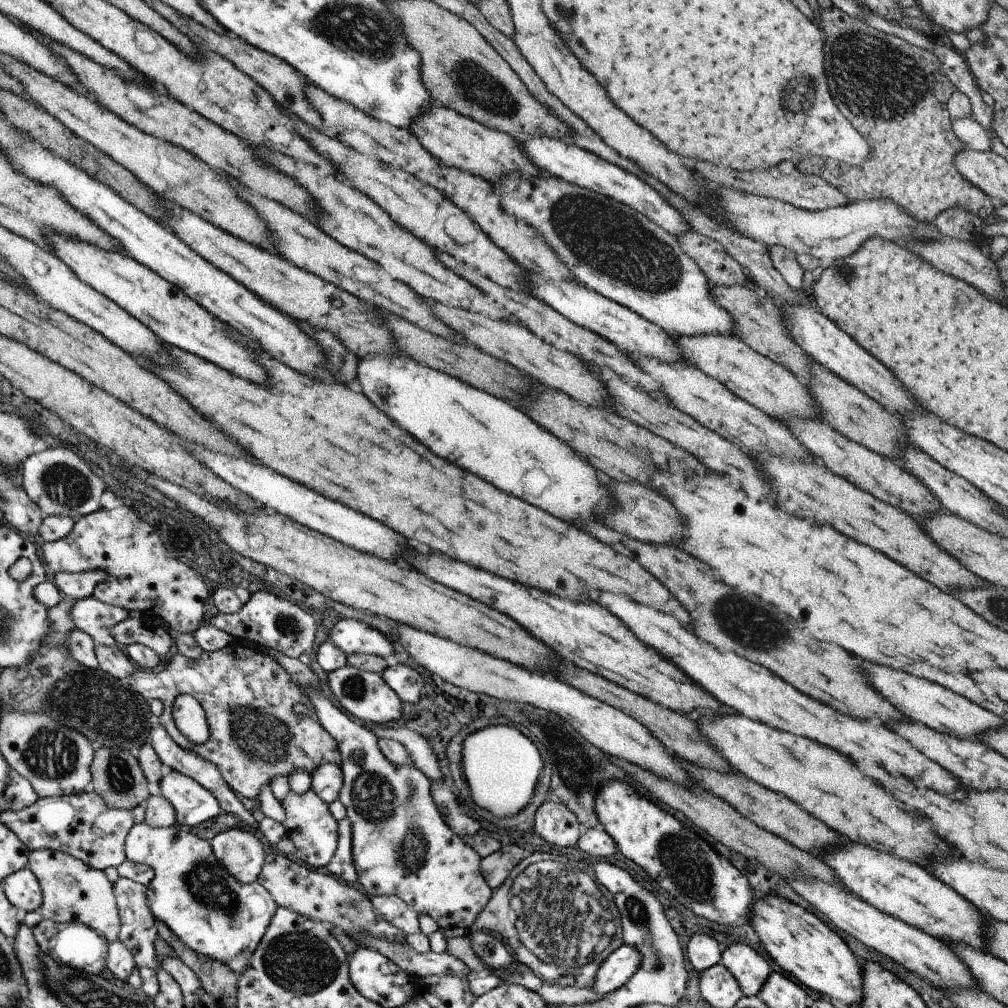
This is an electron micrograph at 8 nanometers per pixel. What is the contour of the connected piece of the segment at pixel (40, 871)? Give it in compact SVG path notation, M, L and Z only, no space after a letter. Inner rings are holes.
M50 849L31 851L27 866L42 885L43 906L38 911L44 919L85 924L95 929L100 936L107 937L110 944L118 940L123 924L115 899L114 884L108 880L104 871L92 868L68 853Z

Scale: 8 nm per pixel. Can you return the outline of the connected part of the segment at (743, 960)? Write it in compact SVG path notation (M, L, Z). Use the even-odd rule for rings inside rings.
M732 944L722 952L723 964L738 981L744 996L756 996L772 972L770 964L751 944Z

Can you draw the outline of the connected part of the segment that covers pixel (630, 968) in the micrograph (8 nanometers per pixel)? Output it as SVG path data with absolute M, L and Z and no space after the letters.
M623 944L602 962L596 973L592 990L596 994L608 994L618 990L640 968L642 954L634 946Z

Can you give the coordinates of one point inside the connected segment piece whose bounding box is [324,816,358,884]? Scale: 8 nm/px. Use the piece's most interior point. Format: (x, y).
(342, 865)

